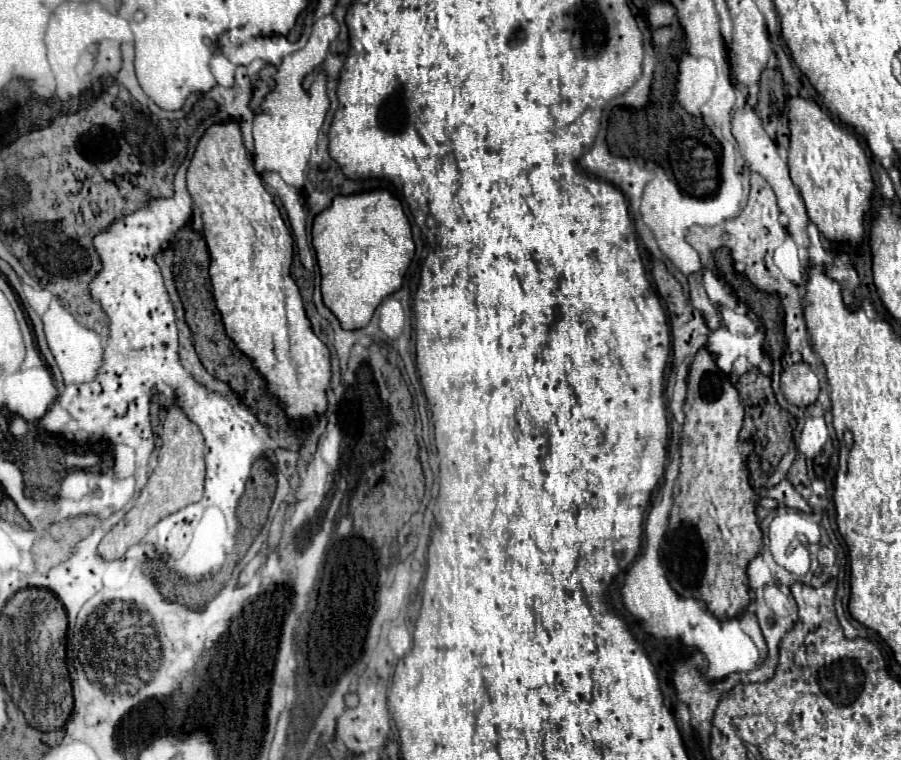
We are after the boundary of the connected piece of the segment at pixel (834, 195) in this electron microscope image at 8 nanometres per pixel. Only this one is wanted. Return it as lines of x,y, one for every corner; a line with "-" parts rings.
789,98
789,172
799,188
809,220
825,234
827,240
857,244
863,240
863,218
871,204
873,178
869,158
857,136
845,130
831,114
821,110
815,100

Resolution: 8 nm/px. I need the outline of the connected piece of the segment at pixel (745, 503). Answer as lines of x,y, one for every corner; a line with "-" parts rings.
701,348
691,362
687,380
687,400
683,410
685,424
681,436
681,468
677,476
679,492
673,500
665,532
665,554
669,574
667,578
679,596
693,596
699,600
703,598
703,602
719,620
729,620
741,614
751,602
749,580
745,570
761,548
761,528
755,516
759,494
749,484
747,458
739,450
739,432
745,416
743,404
739,402
739,392
731,384
729,376
717,368
707,348

